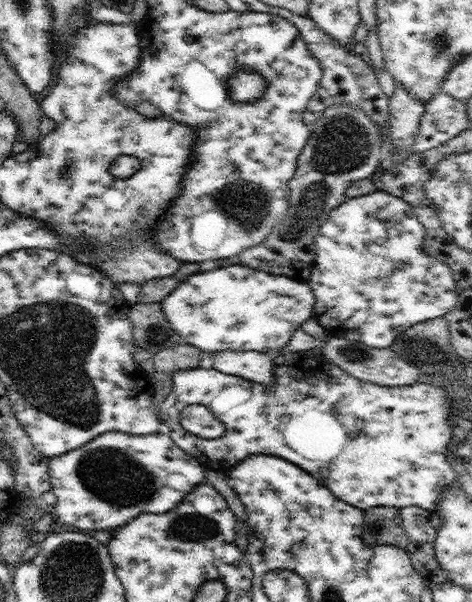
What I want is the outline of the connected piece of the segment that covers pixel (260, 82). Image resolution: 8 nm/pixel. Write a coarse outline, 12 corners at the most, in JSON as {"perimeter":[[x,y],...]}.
{"perimeter":[[239,67],[228,80],[230,97],[255,102],[268,84],[255,69]]}

